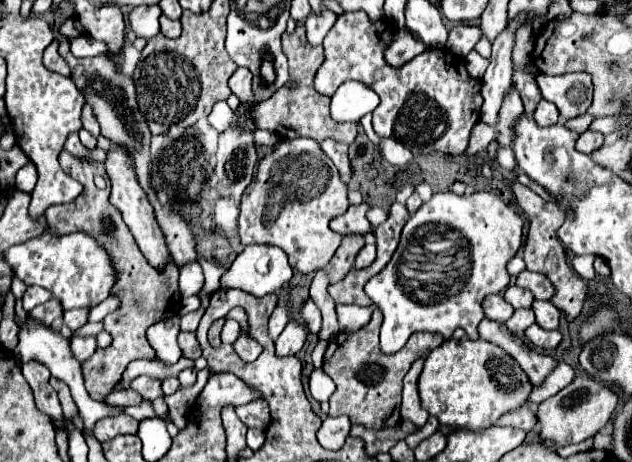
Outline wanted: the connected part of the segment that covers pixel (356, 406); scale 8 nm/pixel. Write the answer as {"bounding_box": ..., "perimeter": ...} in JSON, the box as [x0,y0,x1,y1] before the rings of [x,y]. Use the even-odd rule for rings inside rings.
{"bounding_box":[324,315,444,429],"perimeter":[[[372,315],[370,323],[354,333],[338,333],[324,355],[324,371],[336,383],[336,391],[330,397],[328,415],[348,415],[352,425],[364,425],[366,429],[390,429],[402,423],[400,419],[400,399],[402,399],[402,379],[408,373],[412,361],[426,357],[434,347],[444,343],[438,333],[414,333],[400,353],[384,355],[378,347],[380,317]]]}

